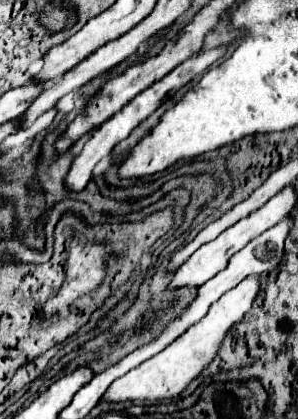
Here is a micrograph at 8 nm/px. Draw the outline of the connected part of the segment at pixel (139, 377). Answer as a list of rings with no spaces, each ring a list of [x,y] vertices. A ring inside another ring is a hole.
[[[249,275],[237,287],[227,291],[217,303],[211,305],[209,313],[195,325],[189,327],[183,335],[179,335],[171,345],[167,345],[161,353],[153,355],[151,359],[143,361],[141,365],[133,367],[129,373],[113,381],[113,385],[105,391],[101,401],[107,403],[121,403],[121,401],[159,401],[159,399],[173,399],[179,397],[189,383],[201,375],[201,371],[213,361],[219,353],[229,329],[243,319],[243,315],[253,307],[255,297],[261,291],[261,275]]]

